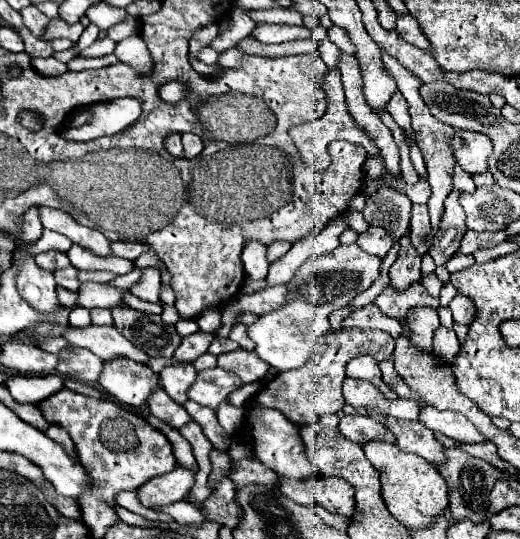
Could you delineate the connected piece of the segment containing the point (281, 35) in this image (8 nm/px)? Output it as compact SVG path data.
M259 24L259 28L255 28L253 34L263 44L281 44L311 36L307 26L287 26L287 24Z

